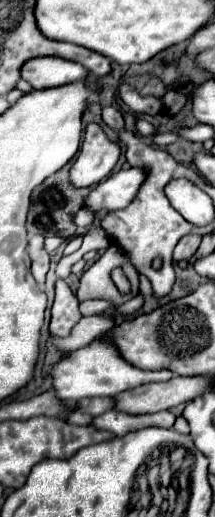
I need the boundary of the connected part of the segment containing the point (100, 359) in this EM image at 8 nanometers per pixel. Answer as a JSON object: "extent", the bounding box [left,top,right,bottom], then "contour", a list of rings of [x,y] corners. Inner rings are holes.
{"extent":[51,334,173,404],"contour":[[[103,334],[95,338],[91,344],[71,352],[65,360],[57,362],[51,370],[53,374],[53,388],[57,396],[67,402],[75,404],[83,398],[95,398],[95,396],[117,396],[125,390],[133,390],[141,384],[151,384],[151,382],[165,382],[173,378],[173,372],[169,370],[159,370],[159,372],[145,372],[141,368],[133,368],[125,358],[117,352],[113,340],[109,334]]]}

